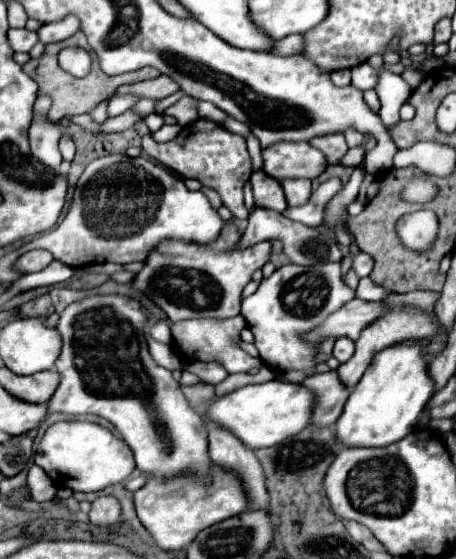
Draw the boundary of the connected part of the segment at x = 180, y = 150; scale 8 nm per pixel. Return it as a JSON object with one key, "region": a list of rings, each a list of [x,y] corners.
{"region":[[[197,119],[191,125],[183,127],[183,131],[167,143],[155,141],[151,137],[151,133],[143,135],[141,147],[157,163],[169,167],[171,171],[179,173],[181,177],[197,179],[201,185],[215,189],[221,195],[223,205],[233,213],[233,217],[237,217],[237,219],[249,217],[249,213],[243,205],[243,185],[249,180],[252,167],[249,165],[246,140],[241,135],[235,135],[235,133],[223,129],[221,125],[217,125],[211,119]]]}

